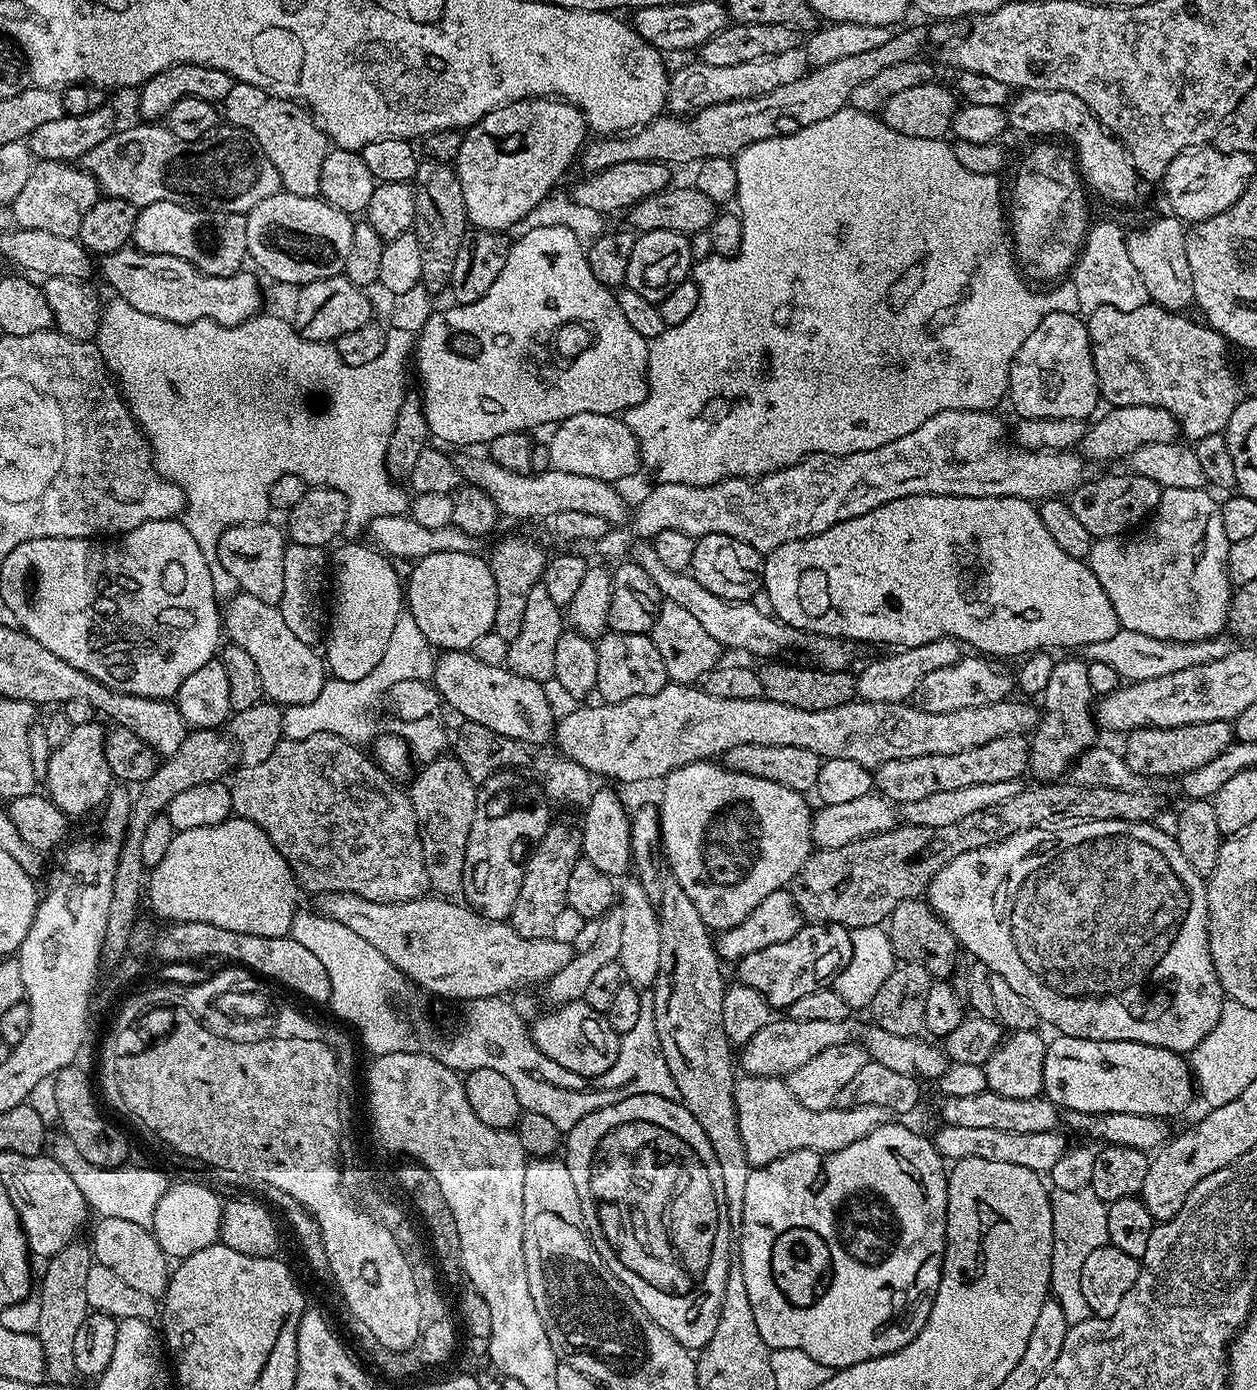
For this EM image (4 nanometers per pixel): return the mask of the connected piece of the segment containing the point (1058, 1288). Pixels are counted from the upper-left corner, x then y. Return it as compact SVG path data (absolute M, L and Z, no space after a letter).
M1089 1186L1082 1190L1055 1190L1052 1197L1052 1217L1054 1218L1054 1250L1052 1251L1051 1299L1062 1306L1069 1326L1089 1319L1092 1316L1090 1306L1082 1295L1082 1265L1086 1257L1108 1243L1106 1214L1108 1205Z

